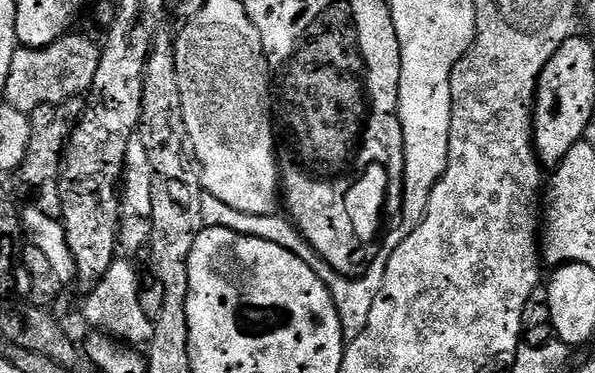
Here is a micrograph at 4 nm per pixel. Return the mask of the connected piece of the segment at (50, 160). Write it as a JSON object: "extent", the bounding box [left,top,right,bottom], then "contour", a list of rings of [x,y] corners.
{"extent":[18,98,84,219],"contour":[[[83,98],[67,99],[61,103],[38,105],[28,116],[30,121],[30,149],[26,149],[26,161],[22,161],[18,172],[20,183],[32,194],[31,206],[42,209],[46,217],[60,219],[62,197],[60,196],[60,164],[64,162],[64,148],[76,128],[76,122],[84,111]]]}

